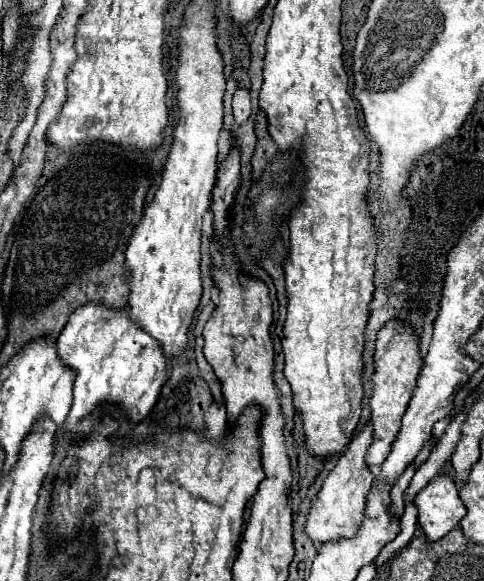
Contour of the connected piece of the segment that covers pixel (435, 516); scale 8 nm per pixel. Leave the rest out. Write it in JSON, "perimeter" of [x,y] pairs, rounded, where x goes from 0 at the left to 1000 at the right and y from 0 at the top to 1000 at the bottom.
{"perimeter":[[[909,816],[860,850],[855,864],[864,871],[864,902],[888,933],[917,926],[930,912],[946,909],[963,885],[942,830]]]}

